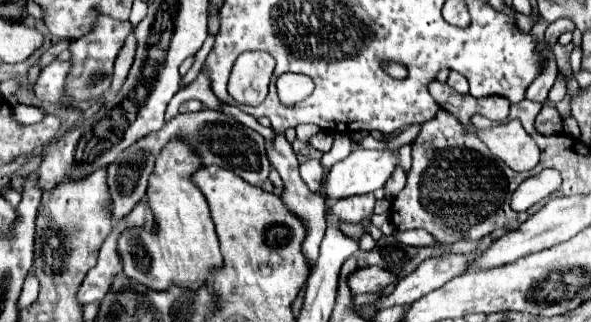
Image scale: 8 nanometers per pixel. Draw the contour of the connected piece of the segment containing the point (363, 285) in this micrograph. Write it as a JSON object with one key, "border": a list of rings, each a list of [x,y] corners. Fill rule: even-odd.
{"border":[[[369,266],[369,268],[361,268],[355,270],[349,276],[349,288],[353,294],[365,294],[365,292],[381,292],[385,286],[395,284],[399,278],[395,274],[391,274],[389,270],[377,268],[377,266]]]}

